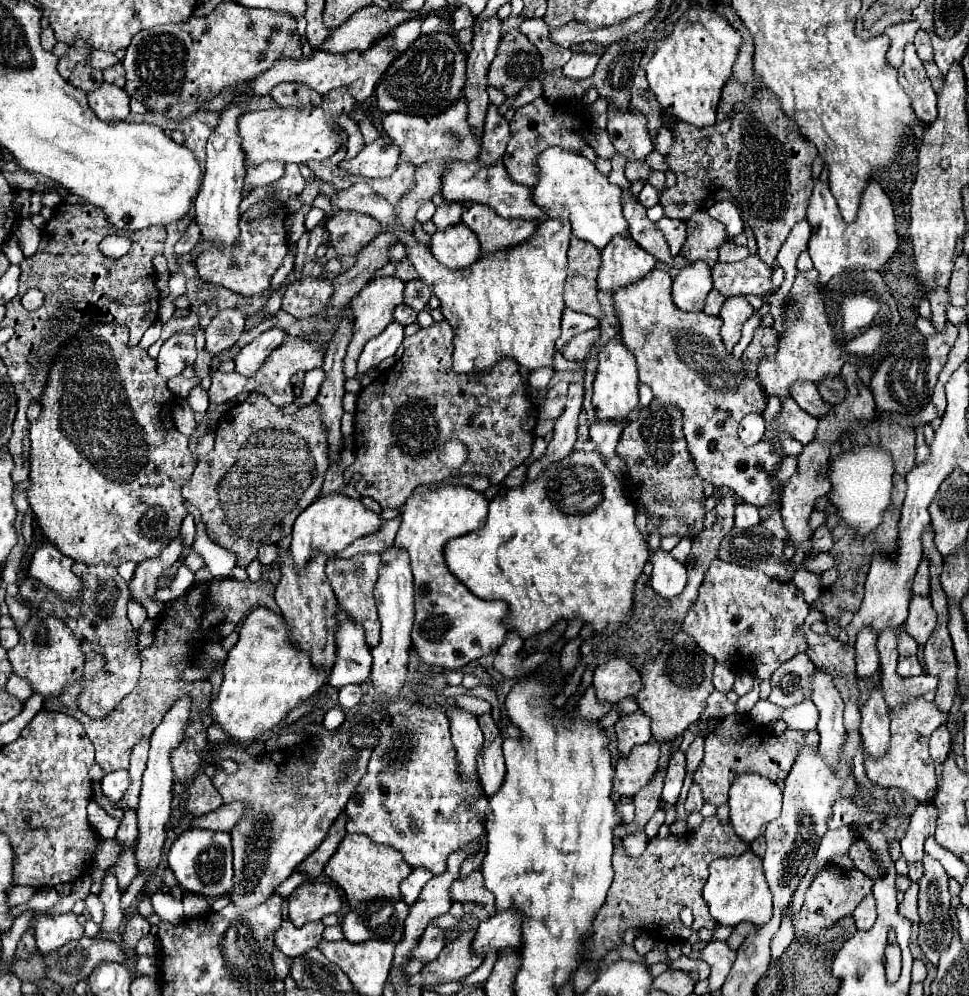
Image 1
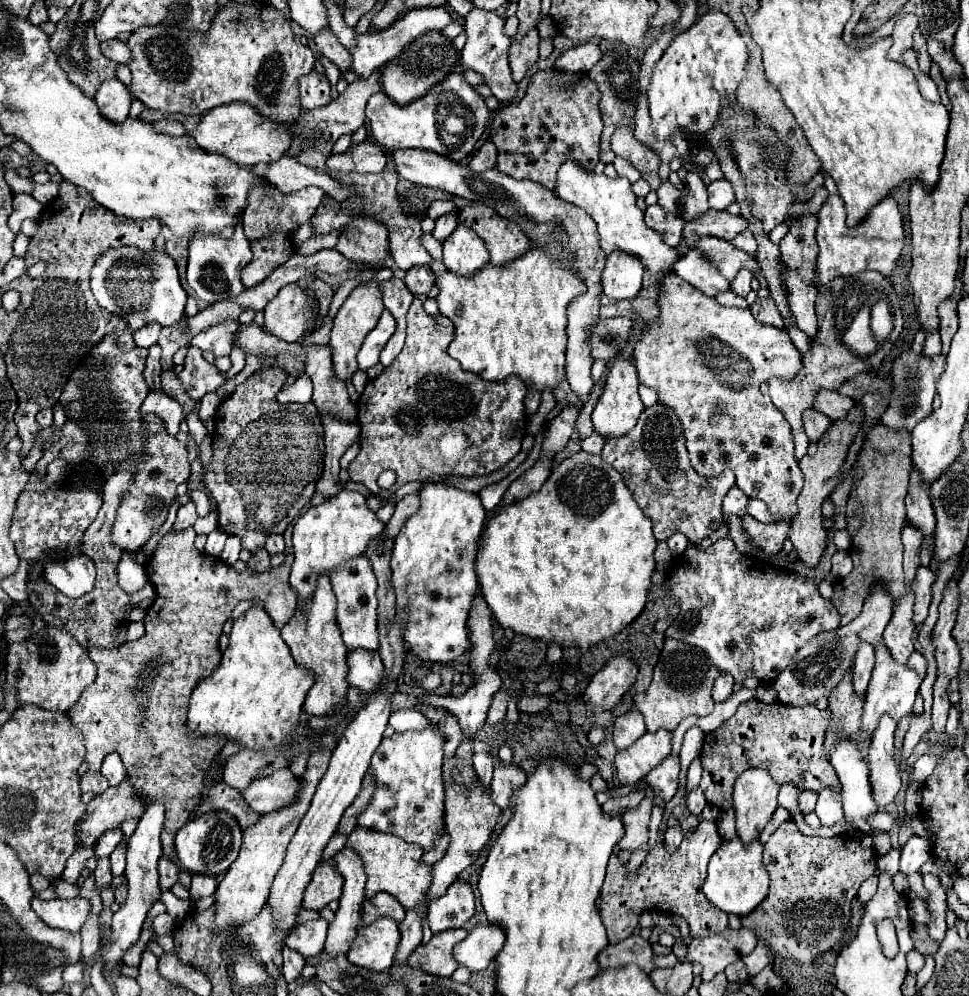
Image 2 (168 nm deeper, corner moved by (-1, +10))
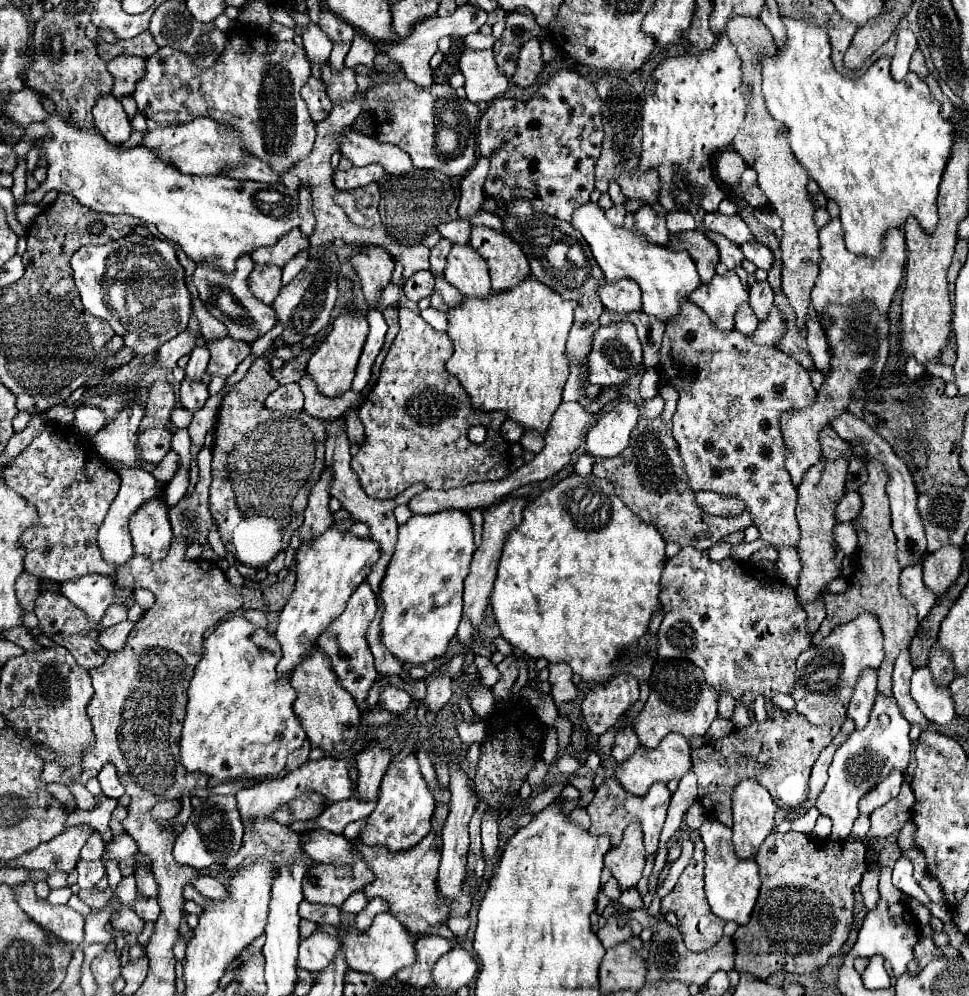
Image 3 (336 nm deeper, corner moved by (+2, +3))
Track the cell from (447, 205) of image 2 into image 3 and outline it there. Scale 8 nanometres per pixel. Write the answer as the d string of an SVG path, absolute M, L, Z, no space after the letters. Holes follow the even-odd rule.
M457 218L457 220L449 220L449 222L441 224L441 226L437 228L437 232L441 234L441 238L451 240L453 244L467 244L467 242L469 242L471 228L473 228L473 226L469 224L469 220Z

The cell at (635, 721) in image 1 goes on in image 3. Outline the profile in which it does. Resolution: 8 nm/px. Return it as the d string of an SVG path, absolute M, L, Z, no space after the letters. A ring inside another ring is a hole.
M625 728L625 730L617 732L611 754L617 762L625 762L637 750L637 746L639 746L639 740L637 740L637 734L633 732L633 728Z

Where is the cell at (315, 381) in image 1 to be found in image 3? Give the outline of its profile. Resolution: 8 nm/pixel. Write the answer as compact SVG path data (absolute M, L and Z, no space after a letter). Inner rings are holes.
M299 384L279 386L275 392L267 396L265 406L269 410L279 410L279 412L299 412L303 410L303 392Z

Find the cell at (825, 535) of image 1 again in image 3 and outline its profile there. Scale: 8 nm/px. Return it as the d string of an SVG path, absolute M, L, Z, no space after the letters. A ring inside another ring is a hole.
M847 492L837 506L837 522L851 522L855 514L861 512L861 496L857 492Z

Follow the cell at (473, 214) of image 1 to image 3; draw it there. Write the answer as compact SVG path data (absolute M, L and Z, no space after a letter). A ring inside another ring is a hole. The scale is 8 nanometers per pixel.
M473 226L469 244L487 262L491 286L495 292L511 290L531 276L527 256L519 248L519 244L515 244L501 232L485 226Z

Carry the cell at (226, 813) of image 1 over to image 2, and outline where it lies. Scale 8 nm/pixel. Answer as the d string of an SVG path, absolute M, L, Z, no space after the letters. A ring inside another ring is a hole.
M278 769L268 777L254 779L250 789L242 791L244 801L256 813L270 813L294 801L298 793L298 779L290 769Z

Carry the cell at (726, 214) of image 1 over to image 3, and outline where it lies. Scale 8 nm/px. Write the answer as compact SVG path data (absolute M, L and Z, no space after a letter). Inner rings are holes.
M717 36L711 50L663 60L653 78L645 84L641 130L642 149L637 174L655 170L661 164L673 164L687 170L687 180L699 188L699 204L705 212L715 212L725 198L715 180L711 154L723 152L739 132L745 116L745 98L741 96L741 60L729 38Z

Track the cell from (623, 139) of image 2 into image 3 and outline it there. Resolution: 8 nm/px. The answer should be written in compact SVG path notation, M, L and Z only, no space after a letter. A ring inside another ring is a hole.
M647 172L643 176L637 174L623 174L617 184L621 186L627 200L641 200L643 204L651 206L659 200L659 176L657 172Z

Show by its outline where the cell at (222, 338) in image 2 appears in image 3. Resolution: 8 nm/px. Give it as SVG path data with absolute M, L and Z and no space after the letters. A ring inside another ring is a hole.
M197 346L193 348L191 352L191 358L189 358L189 364L185 368L185 374L189 380L201 380L203 374L205 374L205 368L209 364L209 350L205 346Z

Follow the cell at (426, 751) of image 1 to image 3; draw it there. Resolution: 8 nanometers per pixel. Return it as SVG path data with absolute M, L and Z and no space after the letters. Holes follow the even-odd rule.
M407 754L401 762L391 764L387 768L379 788L379 804L375 812L369 816L369 822L359 834L359 838L367 846L385 846L391 852L409 850L431 830L433 810L435 810L435 800L421 776L417 756Z

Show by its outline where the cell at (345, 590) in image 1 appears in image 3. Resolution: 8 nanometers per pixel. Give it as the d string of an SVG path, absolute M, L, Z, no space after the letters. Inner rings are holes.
M363 582L355 594L351 594L345 612L319 636L317 646L323 650L325 656L331 660L331 668L337 674L337 680L341 686L355 698L355 704L359 706L361 712L367 712L367 694L373 682L377 680L377 672L373 666L373 656L367 644L367 628L371 620L377 614L377 598L367 582Z

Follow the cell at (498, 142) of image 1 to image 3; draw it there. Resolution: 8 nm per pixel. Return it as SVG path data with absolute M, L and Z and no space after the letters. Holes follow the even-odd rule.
M479 158L477 164L467 172L467 176L461 182L461 200L459 200L459 218L469 218L481 212L483 206L483 182L489 172L489 160Z

